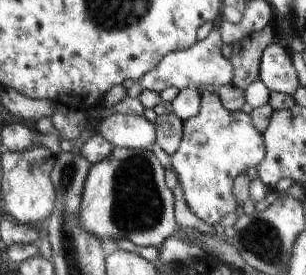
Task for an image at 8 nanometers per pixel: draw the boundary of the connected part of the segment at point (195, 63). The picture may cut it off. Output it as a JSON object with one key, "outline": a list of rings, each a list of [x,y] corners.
{"outline":[[[220,21],[215,22],[214,28],[208,37],[195,43],[193,47],[171,52],[169,55],[163,57],[155,66],[155,69],[148,71],[139,80],[143,90],[153,90],[159,94],[165,87],[177,87],[179,90],[193,88],[201,93],[206,87],[219,87],[223,84],[231,84],[234,69],[232,63],[221,54],[223,41],[220,36],[219,25]]]}

